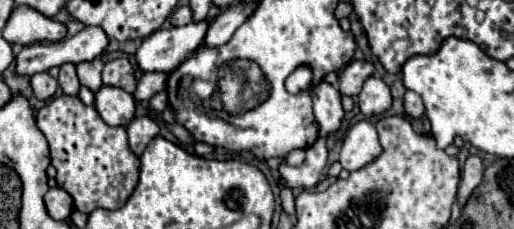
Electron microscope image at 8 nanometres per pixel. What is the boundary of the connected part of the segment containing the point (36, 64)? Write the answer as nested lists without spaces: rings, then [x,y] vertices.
[[[88,26],[76,36],[56,42],[56,44],[30,44],[24,46],[16,56],[16,74],[18,76],[34,76],[36,72],[46,72],[52,66],[60,66],[64,62],[84,62],[94,60],[108,46],[108,36],[102,28]]]

